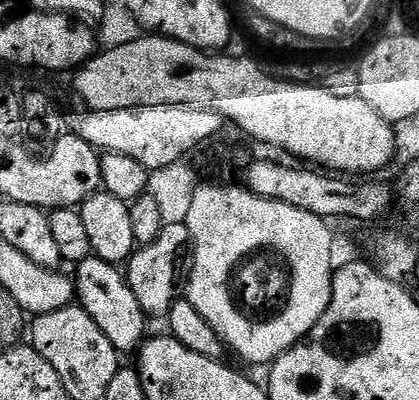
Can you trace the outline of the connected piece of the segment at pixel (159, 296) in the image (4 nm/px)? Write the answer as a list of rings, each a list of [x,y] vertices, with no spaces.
[[[164,224],[161,235],[152,245],[136,248],[132,253],[130,261],[125,265],[125,276],[133,295],[137,295],[137,303],[142,307],[148,318],[166,318],[168,311],[173,307],[177,299],[181,282],[189,269],[189,258],[192,256],[191,232],[186,224],[171,225]]]

